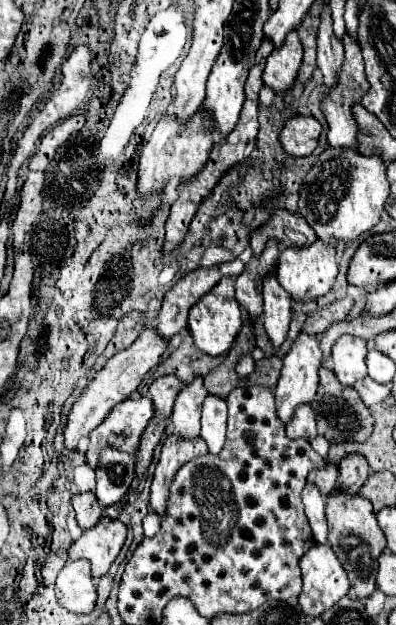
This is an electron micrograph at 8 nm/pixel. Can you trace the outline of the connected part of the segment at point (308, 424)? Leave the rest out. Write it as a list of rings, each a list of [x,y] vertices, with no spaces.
[[[309,403],[299,405],[291,417],[291,421],[285,425],[289,437],[305,437],[315,439],[317,437],[317,425],[315,425],[315,413]]]

